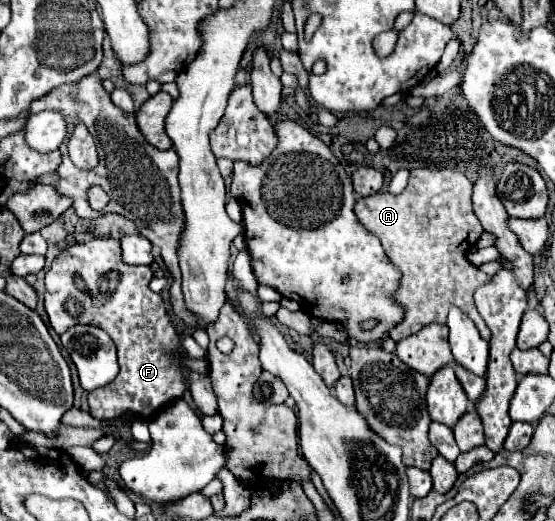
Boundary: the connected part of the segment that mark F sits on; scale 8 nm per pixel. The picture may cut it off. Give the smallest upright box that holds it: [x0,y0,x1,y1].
[44,238,188,420]

